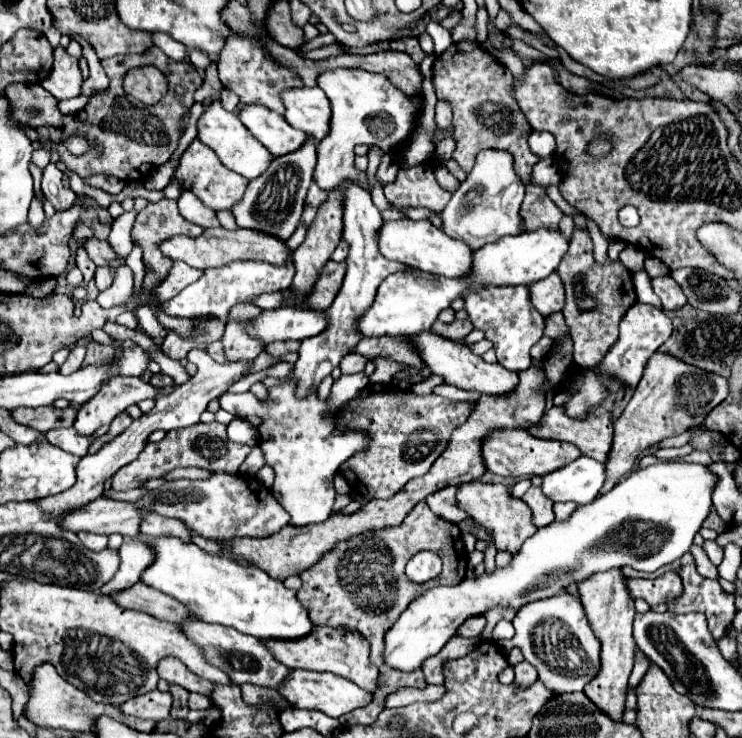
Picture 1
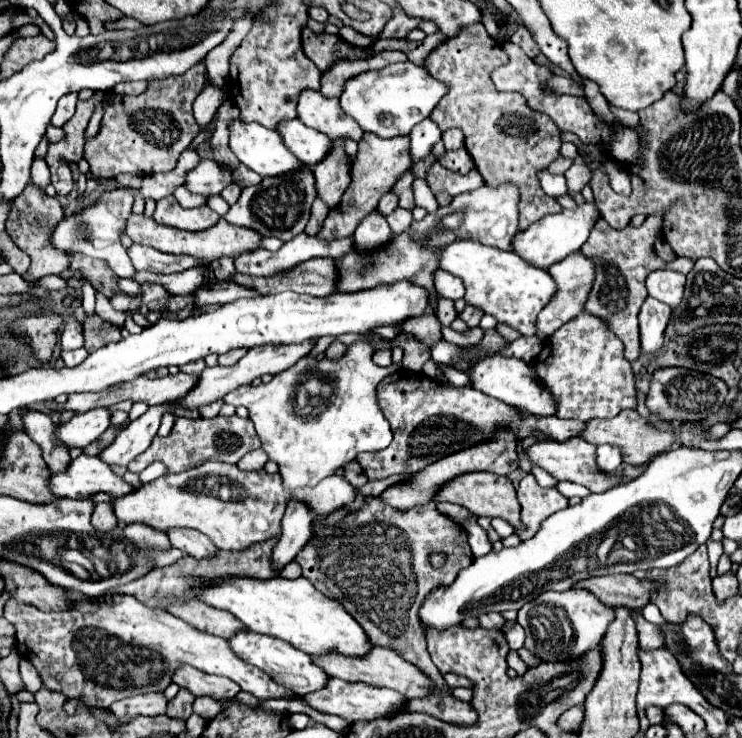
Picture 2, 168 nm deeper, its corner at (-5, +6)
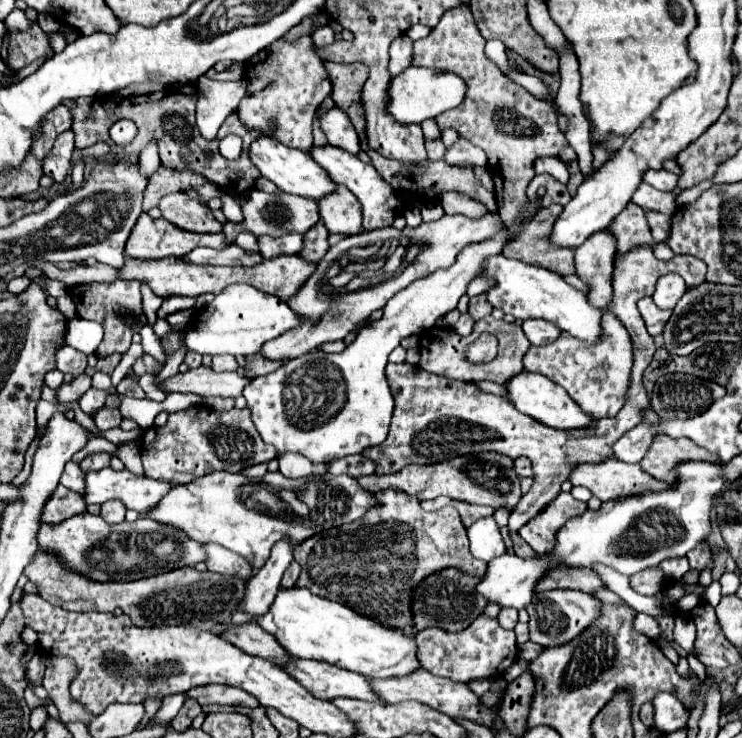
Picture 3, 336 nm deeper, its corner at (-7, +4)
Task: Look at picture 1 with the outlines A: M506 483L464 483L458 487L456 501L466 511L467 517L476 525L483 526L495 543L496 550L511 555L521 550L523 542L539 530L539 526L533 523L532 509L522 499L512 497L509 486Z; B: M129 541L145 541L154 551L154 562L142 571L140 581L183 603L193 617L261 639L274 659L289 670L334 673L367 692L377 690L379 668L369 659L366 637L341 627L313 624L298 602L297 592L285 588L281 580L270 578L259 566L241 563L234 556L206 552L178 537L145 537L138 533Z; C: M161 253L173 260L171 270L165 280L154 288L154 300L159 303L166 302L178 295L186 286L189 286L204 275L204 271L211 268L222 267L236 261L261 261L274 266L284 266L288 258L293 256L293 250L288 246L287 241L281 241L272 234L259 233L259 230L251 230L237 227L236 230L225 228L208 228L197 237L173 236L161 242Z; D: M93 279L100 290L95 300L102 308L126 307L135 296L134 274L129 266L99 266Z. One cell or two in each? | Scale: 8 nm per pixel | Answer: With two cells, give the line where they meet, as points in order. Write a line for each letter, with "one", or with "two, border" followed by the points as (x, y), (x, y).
A: one
B: two, border (315, 625), (305, 636), (294, 640), (261, 639)
C: two, border (173, 261), (181, 260), (193, 267), (205, 270)
D: two, border (117, 267), (110, 285), (100, 292)

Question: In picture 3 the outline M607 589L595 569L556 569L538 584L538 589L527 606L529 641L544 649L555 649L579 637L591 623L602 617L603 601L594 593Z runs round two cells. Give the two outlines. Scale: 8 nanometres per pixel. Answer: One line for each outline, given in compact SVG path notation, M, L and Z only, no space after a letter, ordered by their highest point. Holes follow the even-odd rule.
M556 569L538 584L537 592L555 589L581 590L588 594L607 589L595 569Z
M555 589L546 592L536 592L531 605L527 606L529 614L529 641L544 649L555 649L579 637L591 623L602 617L603 601L594 594L581 590Z

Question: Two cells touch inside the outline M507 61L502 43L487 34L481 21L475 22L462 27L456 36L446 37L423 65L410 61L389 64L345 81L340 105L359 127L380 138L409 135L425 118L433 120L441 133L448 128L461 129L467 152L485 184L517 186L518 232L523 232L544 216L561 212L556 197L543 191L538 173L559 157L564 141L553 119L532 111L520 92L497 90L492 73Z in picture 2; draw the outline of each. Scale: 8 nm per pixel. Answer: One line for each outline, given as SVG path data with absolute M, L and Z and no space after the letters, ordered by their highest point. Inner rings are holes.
M482 22L468 24L446 40L425 58L423 67L429 75L448 85L448 93L433 109L430 120L439 126L441 133L448 128L459 128L464 134L465 147L474 167L489 186L513 184L519 190L518 232L548 214L561 212L556 197L548 196L541 187L538 173L560 155L562 130L553 119L541 112L532 111L520 92L497 90L492 81L496 68L508 61L502 43L496 42Z
M406 61L380 70L363 71L360 76L345 81L340 105L364 131L380 138L393 138L409 135L417 123L430 118L448 90L448 85L429 75L425 67Z

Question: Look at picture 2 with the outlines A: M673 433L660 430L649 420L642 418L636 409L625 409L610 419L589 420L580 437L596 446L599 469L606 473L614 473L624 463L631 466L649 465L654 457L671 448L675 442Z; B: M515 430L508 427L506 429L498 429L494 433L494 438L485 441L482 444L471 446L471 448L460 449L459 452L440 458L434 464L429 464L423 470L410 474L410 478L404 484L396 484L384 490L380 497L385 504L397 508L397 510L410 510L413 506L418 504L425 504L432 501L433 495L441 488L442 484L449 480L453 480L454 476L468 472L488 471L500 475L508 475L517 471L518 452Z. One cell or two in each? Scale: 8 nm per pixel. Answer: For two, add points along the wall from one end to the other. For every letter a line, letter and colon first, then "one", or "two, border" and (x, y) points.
A: two, border (596, 446), (605, 443), (615, 445), (622, 452), (622, 460), (624, 462)
B: one

